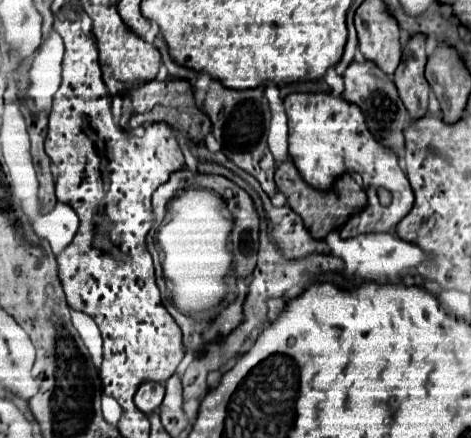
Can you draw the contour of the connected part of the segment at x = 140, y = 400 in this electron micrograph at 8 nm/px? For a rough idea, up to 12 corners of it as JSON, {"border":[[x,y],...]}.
{"border":[[147,381],[135,393],[135,405],[149,415],[161,405],[165,387]]}

